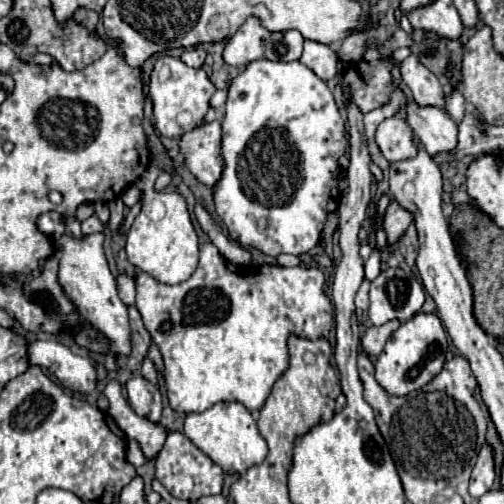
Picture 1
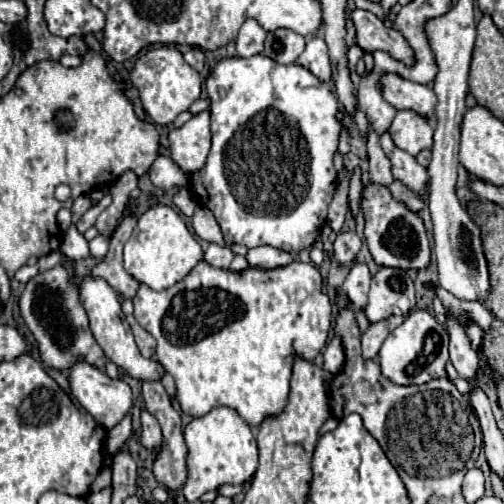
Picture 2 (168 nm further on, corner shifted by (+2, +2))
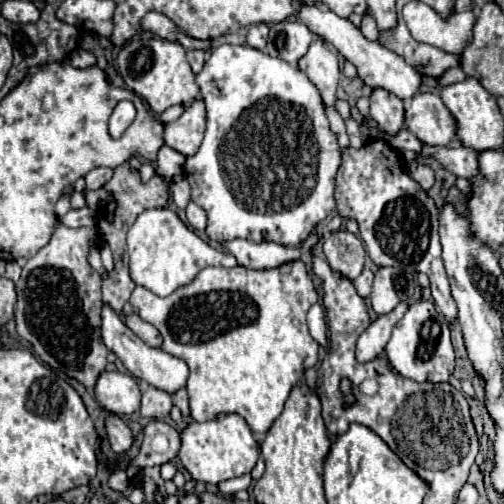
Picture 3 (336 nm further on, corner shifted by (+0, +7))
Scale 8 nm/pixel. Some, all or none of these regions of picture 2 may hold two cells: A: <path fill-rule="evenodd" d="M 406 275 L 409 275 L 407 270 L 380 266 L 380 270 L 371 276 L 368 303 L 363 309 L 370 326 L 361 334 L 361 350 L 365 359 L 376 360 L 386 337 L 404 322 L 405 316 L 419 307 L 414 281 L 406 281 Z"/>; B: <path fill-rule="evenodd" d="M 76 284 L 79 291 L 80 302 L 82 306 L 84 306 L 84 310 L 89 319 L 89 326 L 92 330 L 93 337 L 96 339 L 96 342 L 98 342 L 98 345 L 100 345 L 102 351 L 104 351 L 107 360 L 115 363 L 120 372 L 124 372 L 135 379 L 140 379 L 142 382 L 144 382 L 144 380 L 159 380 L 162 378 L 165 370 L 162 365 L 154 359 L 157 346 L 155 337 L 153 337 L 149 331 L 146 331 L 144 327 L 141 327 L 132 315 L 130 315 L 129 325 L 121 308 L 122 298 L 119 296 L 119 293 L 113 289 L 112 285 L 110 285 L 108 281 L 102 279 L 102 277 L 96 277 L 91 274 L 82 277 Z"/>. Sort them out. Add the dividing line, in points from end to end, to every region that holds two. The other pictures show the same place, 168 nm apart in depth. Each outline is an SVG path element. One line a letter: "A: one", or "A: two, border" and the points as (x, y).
A: two, border (404, 316), (392, 314), (382, 320), (370, 323)
B: two, border (130, 325), (130, 331), (139, 352), (145, 358), (153, 358)

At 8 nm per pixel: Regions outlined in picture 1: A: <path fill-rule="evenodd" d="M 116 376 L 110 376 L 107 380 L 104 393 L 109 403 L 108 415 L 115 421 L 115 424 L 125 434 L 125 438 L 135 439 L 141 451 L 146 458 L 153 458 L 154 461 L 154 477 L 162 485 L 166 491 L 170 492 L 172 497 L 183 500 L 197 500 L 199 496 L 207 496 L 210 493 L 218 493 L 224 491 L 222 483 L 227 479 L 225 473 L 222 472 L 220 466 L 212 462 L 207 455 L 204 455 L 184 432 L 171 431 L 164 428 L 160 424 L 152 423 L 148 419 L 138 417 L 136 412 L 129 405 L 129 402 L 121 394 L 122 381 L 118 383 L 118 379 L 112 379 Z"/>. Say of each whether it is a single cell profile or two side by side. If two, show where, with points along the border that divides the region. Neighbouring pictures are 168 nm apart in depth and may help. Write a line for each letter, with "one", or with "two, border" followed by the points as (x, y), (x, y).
A: two, border (169, 430), (162, 444), (155, 458)

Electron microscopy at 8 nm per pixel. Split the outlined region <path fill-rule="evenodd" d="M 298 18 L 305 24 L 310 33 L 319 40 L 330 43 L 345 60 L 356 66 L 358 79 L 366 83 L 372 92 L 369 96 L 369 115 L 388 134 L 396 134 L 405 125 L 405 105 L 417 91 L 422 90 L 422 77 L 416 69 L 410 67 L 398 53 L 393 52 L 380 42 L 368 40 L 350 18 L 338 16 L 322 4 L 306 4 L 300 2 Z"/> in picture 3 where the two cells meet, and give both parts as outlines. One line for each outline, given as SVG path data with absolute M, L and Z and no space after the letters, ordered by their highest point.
M300 2L298 8L298 18L305 24L310 33L318 37L319 40L330 43L345 60L352 62L356 66L358 79L366 83L370 88L382 88L387 92L394 93L402 101L409 101L417 91L422 90L422 77L416 69L410 67L398 53L393 52L380 42L368 40L362 34L361 29L356 27L350 18L338 16L322 4L306 4Z
M373 88L369 96L369 115L388 134L396 134L405 125L405 105L394 93Z

